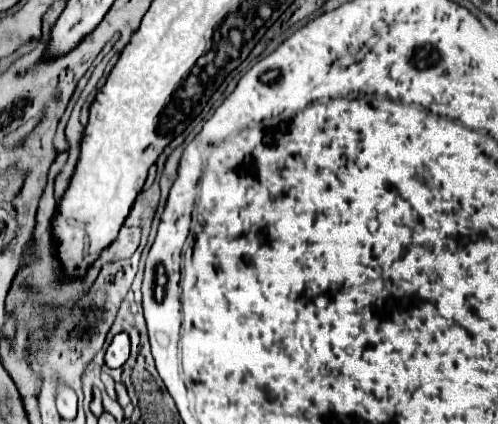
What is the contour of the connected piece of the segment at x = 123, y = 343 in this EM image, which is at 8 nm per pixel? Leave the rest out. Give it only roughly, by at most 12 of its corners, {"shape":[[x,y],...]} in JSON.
{"shape":[[126,333],[112,339],[104,361],[118,369],[130,355],[130,339]]}

